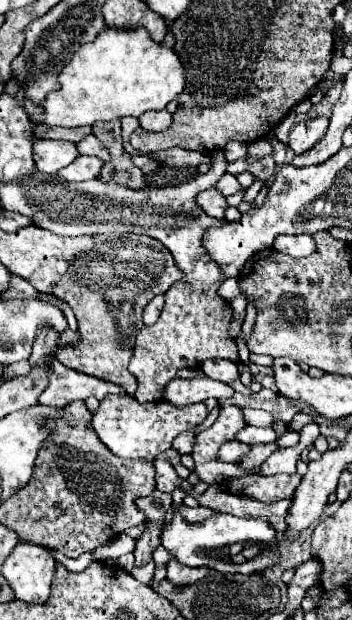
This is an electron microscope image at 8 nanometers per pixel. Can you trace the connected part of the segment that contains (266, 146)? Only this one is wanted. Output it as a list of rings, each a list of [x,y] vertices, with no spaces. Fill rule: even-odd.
[[[259,140],[259,142],[253,142],[251,146],[247,146],[247,152],[251,156],[267,156],[271,150],[273,148],[271,148],[271,144],[267,140]]]

